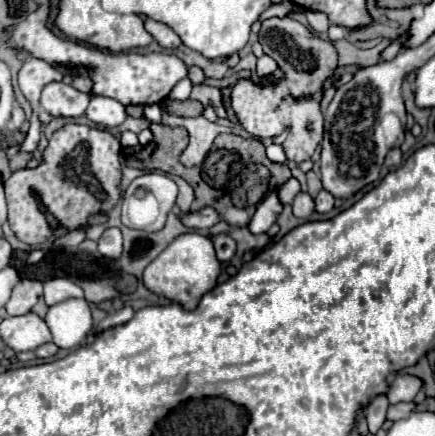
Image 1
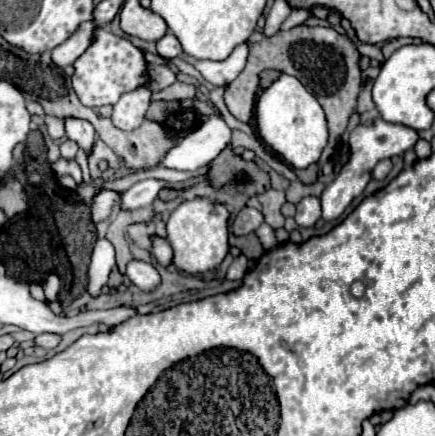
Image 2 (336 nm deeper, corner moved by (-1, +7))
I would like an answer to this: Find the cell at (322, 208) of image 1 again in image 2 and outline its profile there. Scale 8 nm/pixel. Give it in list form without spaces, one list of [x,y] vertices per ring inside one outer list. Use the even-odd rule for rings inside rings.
[[[306,197],[296,205],[296,223],[300,227],[312,227],[320,219],[320,199],[318,197]]]

